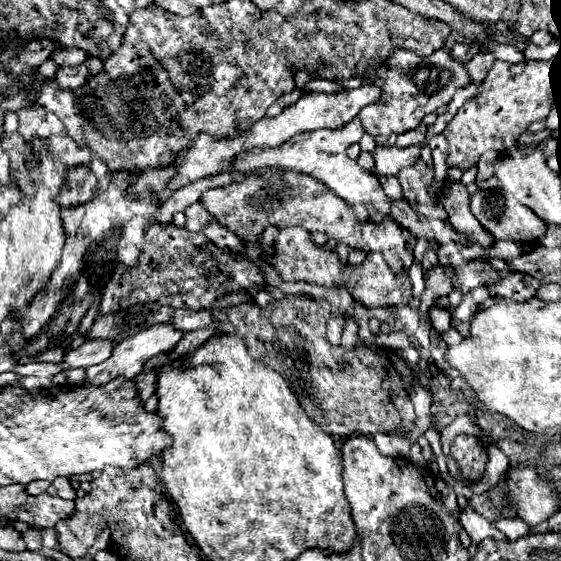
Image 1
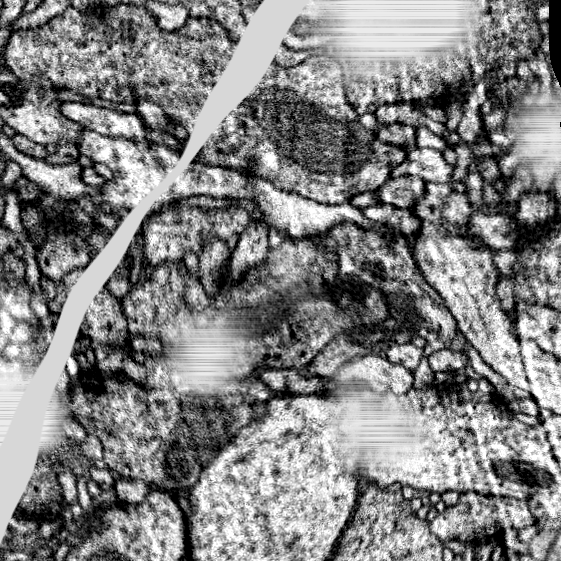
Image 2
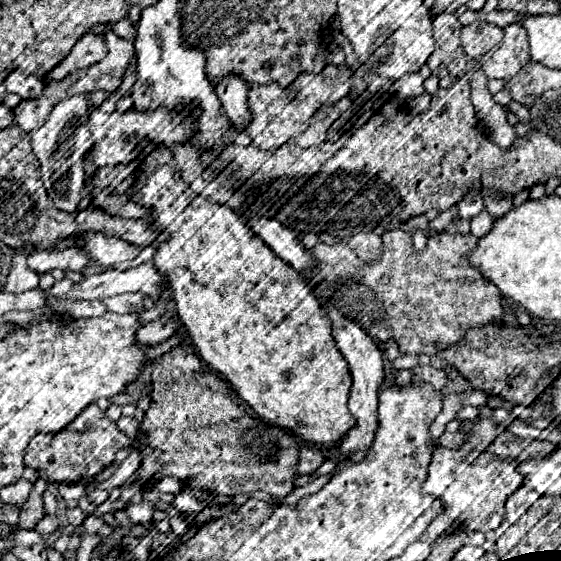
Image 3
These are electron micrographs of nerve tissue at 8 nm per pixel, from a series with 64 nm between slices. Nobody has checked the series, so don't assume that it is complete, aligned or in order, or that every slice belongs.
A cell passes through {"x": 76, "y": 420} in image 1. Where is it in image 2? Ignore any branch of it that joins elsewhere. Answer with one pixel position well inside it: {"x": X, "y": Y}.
{"x": 449, "y": 440}

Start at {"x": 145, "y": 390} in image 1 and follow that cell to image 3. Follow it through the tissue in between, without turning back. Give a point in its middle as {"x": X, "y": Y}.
{"x": 154, "y": 332}

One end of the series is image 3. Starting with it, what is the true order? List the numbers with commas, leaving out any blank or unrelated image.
3, 2, 1

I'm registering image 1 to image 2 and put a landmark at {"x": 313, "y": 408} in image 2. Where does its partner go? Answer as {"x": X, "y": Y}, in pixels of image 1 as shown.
{"x": 204, "y": 350}

